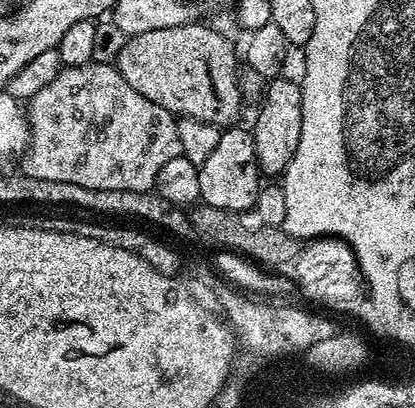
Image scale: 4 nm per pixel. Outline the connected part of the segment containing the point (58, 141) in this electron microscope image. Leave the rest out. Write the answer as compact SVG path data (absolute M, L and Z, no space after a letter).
M93 59L87 62L86 65L65 66L58 72L56 79L52 79L52 83L48 83L48 87L43 87L40 91L36 91L36 95L30 98L28 104L25 106L26 119L30 126L30 142L20 161L22 163L22 167L20 167L21 172L32 176L38 181L72 183L73 185L88 187L89 189L99 189L100 191L151 192L154 188L156 175L160 175L160 170L171 159L182 156L180 135L178 134L178 123L175 114L169 113L164 107L160 107L160 103L152 103L152 99L144 99L144 95L140 95L140 91L136 91L130 86L128 79L124 79L124 75L120 75L113 64L101 65L98 61L98 59Z

